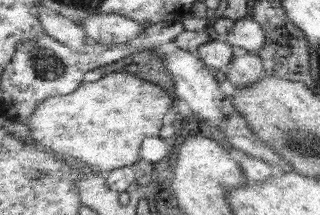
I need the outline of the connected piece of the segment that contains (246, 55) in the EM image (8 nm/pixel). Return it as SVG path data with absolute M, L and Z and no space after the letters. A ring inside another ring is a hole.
M239 50L228 68L228 83L225 86L227 97L234 95L238 87L248 87L256 83L267 72L260 55Z

